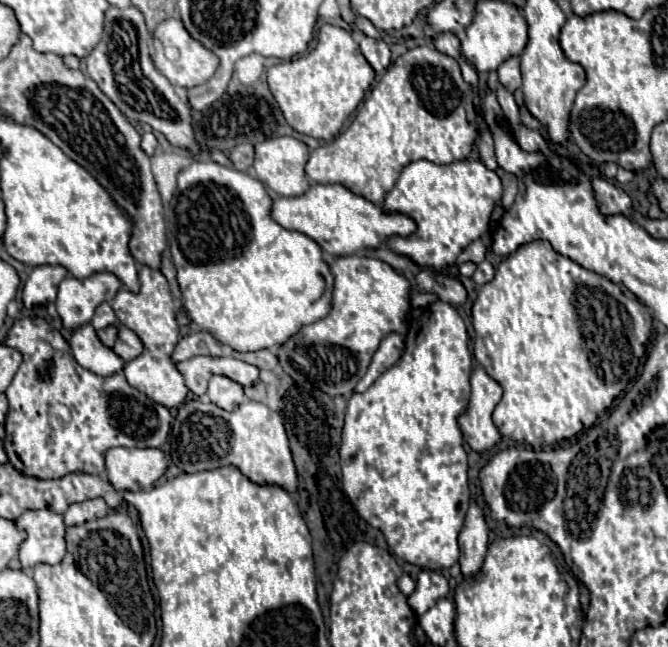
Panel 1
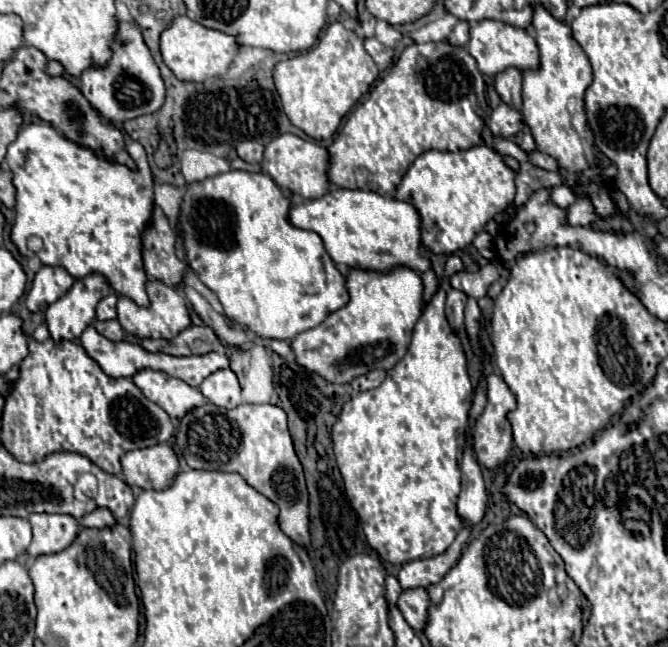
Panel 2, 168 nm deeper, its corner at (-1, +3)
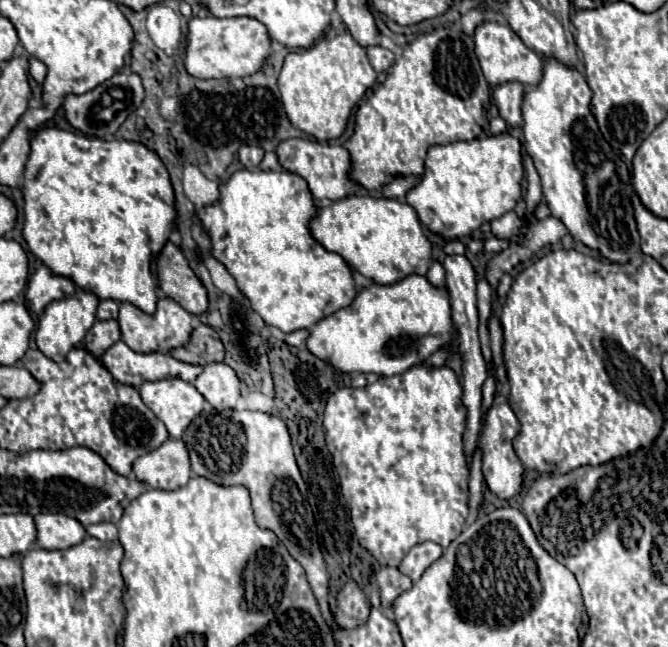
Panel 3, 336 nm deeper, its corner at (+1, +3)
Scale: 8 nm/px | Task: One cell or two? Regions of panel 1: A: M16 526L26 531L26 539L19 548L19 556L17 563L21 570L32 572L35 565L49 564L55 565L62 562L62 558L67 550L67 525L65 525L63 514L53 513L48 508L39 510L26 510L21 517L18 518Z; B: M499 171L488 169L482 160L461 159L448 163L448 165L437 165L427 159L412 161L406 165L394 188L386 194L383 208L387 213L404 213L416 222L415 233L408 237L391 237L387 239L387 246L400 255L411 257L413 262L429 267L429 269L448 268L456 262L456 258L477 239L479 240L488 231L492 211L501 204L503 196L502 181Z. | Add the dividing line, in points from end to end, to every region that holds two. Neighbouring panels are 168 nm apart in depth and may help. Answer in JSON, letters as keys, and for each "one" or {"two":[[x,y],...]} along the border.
{"A":"one","B":"one"}

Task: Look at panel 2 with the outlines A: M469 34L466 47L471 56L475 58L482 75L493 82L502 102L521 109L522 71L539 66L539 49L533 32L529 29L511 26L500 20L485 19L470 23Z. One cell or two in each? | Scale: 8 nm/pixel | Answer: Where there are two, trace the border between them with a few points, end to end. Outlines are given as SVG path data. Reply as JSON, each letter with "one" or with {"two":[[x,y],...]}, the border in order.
{"A":{"two":[[522,70],[509,66],[499,71],[490,79]]}}

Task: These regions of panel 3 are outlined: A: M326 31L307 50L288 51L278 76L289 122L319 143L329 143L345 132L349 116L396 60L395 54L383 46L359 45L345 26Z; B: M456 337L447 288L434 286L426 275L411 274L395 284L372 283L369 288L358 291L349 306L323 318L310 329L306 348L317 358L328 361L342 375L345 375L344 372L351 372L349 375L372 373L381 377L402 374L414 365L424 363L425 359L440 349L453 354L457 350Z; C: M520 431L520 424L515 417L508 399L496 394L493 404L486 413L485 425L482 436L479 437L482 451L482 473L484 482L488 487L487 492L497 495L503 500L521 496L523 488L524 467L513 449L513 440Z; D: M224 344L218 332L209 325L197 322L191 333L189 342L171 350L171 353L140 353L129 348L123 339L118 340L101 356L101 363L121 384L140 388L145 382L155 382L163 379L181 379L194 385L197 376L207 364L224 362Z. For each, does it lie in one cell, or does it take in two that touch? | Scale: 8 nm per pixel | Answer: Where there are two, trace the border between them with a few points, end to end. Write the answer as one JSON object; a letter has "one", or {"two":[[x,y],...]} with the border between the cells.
{"A":{"two":[[366,47],[366,58],[379,77]]},"B":"one","C":"one","D":{"two":[[169,354],[180,361],[198,364],[202,367]]}}

